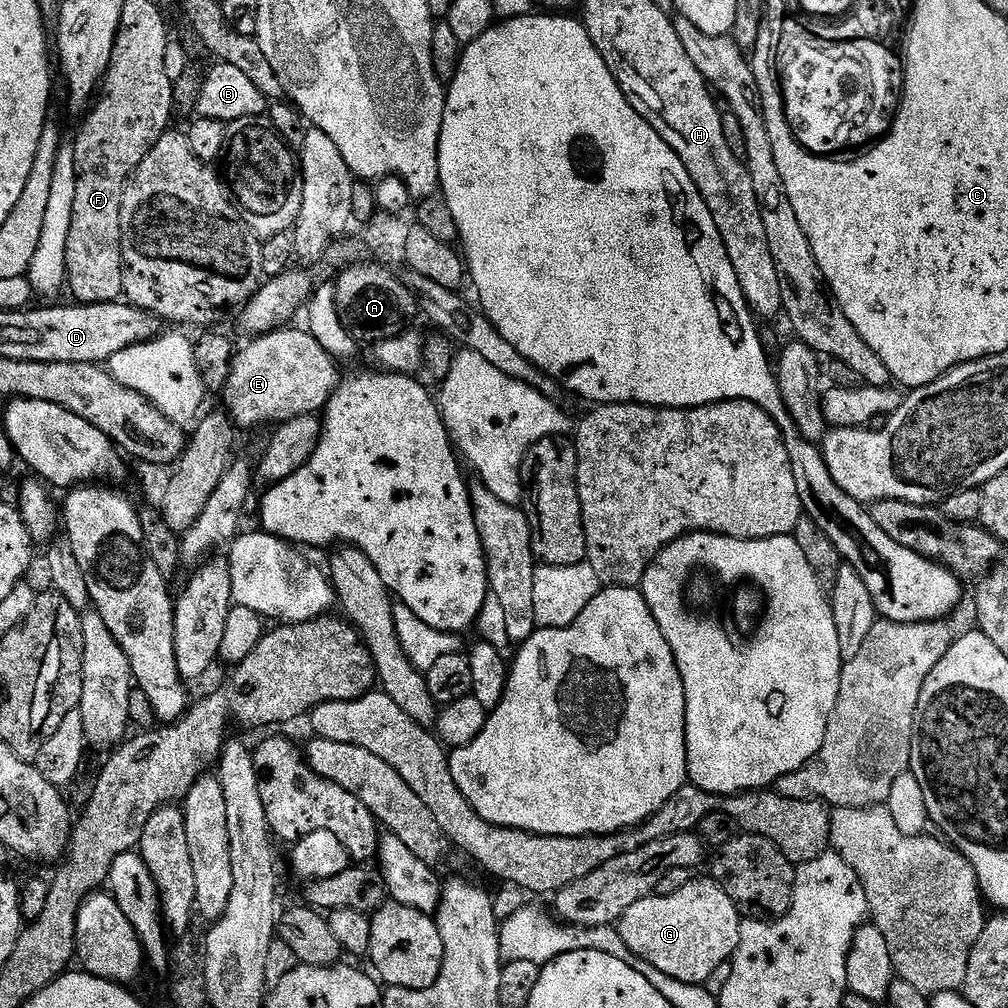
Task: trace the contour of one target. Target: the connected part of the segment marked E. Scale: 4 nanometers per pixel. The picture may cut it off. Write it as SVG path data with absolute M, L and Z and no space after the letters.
M285 326L276 329L275 332L268 332L264 336L257 336L245 348L241 347L236 353L236 361L232 364L230 370L230 382L226 382L222 399L224 399L223 407L226 409L229 416L232 417L232 423L236 425L237 429L244 430L244 428L260 428L263 424L272 424L271 426L279 426L285 420L293 420L299 416L311 416L319 413L321 410L328 407L328 400L336 393L336 388L340 385L342 373L340 373L341 365L338 363L336 357L332 356L326 350L322 350L322 346L318 346L318 342L312 337L311 332L305 330L303 327L292 328L293 326Z

